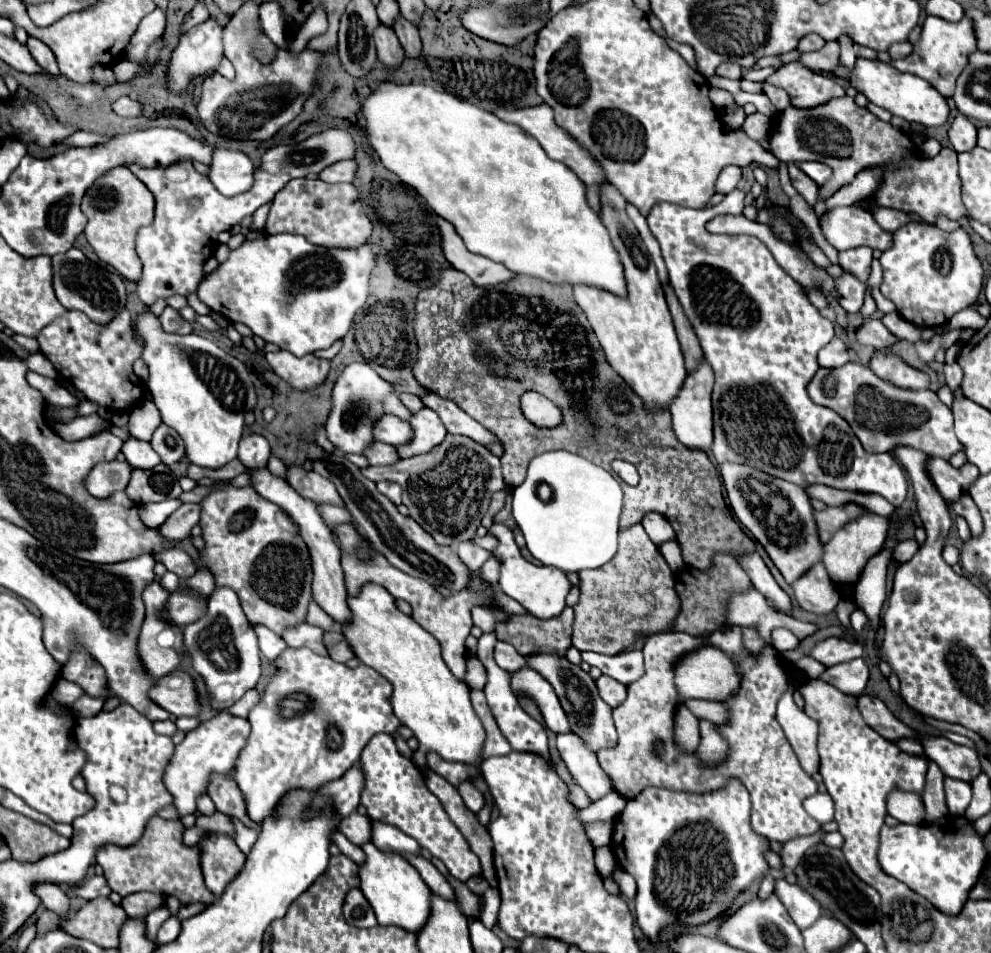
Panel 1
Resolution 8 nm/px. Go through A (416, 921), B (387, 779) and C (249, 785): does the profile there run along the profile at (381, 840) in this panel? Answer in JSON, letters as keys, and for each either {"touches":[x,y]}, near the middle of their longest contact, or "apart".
{"A":{"touches":[386,850]},"B":{"touches":[399,829]},"C":"apart"}

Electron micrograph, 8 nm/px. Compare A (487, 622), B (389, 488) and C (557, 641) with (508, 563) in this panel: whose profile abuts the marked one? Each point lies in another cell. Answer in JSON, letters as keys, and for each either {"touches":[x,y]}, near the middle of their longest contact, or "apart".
{"A":"apart","B":"apart","C":{"touches":[547,618]}}

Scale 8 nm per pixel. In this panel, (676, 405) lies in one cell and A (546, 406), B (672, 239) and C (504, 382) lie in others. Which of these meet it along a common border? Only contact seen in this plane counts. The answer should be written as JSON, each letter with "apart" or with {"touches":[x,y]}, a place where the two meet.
{"A":"apart","B":{"touches":[710,399]},"C":{"touches":[677,436]}}

